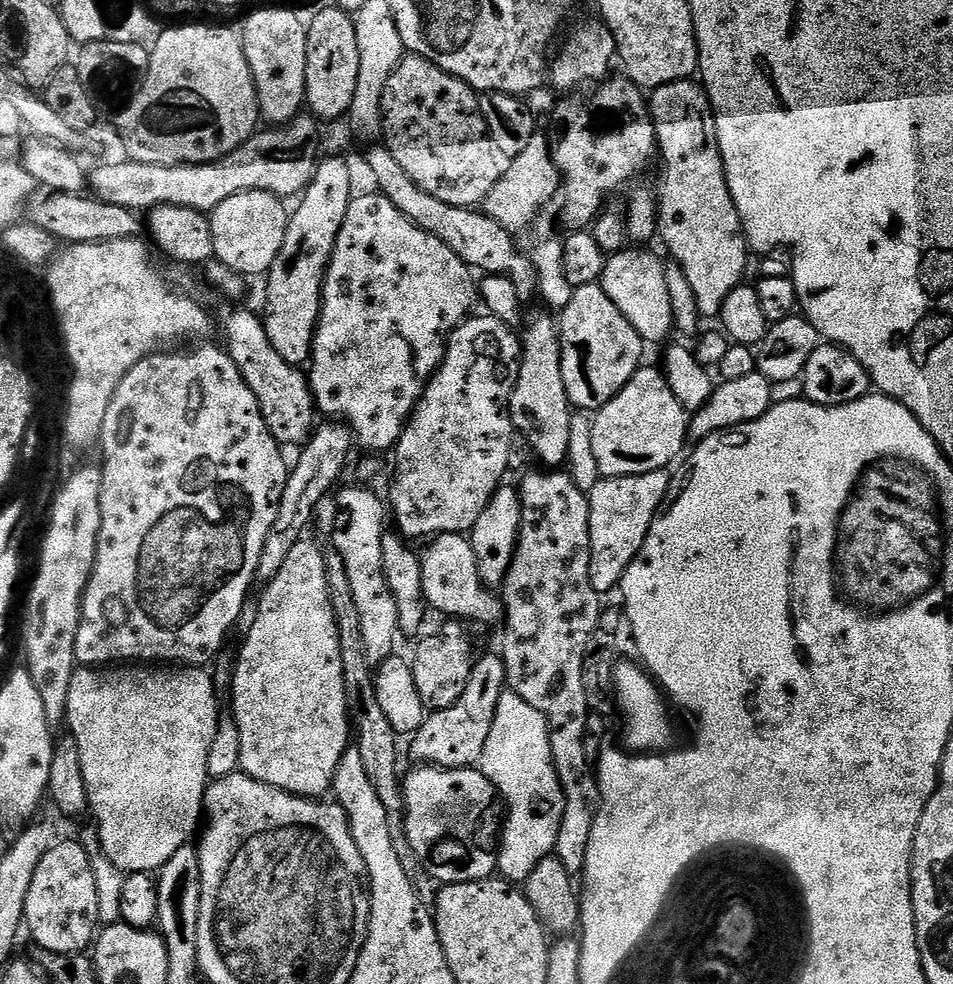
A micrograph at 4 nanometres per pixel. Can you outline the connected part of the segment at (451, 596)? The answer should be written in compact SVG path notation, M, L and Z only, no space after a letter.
M441 532L439 536L431 537L424 546L419 557L425 605L453 621L473 620L476 624L499 625L504 618L504 601L482 582L471 539L462 532Z

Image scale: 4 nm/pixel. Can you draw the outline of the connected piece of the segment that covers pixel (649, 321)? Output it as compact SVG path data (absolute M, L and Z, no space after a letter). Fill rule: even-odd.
M627 248L609 257L600 279L607 296L634 326L640 339L648 344L662 341L675 327L664 265L663 259L650 252Z

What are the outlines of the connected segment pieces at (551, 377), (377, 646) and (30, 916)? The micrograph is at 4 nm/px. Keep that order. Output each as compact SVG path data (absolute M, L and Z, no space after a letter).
M536 316L522 331L522 355L516 389L510 405L512 423L517 433L528 435L528 444L544 466L560 466L569 459L570 424L574 409L568 402L566 382L562 382L560 333L555 319Z
M341 487L334 496L339 508L339 519L338 527L331 533L331 547L346 564L350 590L354 593L354 603L358 606L358 615L362 622L362 643L366 646L366 658L369 664L379 666L397 651L396 638L401 635L397 603L382 564L386 504L368 488L343 488Z
M64 838L52 847L38 862L38 870L34 870L34 882L30 882L30 894L26 894L26 910L24 911L26 932L32 935L37 949L54 954L84 954L98 935L98 893L94 882L94 870L90 866L90 858L86 850L76 838Z

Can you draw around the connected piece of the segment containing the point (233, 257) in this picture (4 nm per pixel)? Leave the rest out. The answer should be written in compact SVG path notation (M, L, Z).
M239 192L226 198L226 202L222 202L222 206L218 206L210 213L215 259L223 264L228 271L236 273L241 278L263 277L271 270L271 264L278 257L278 252L282 249L282 242L286 239L290 212L288 208L284 209L284 204L285 201L272 192Z

